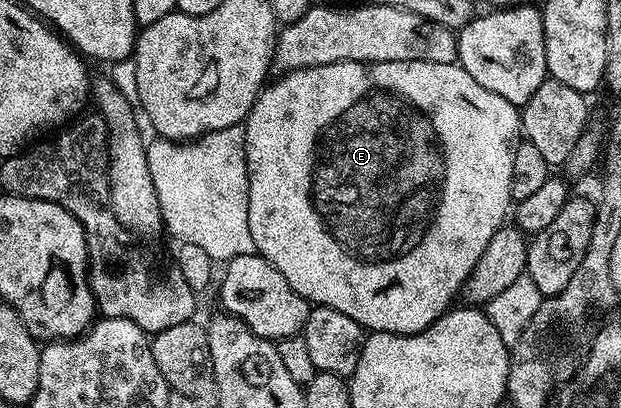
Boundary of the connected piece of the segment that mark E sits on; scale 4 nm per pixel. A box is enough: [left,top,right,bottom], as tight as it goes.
[245,61,521,333]

